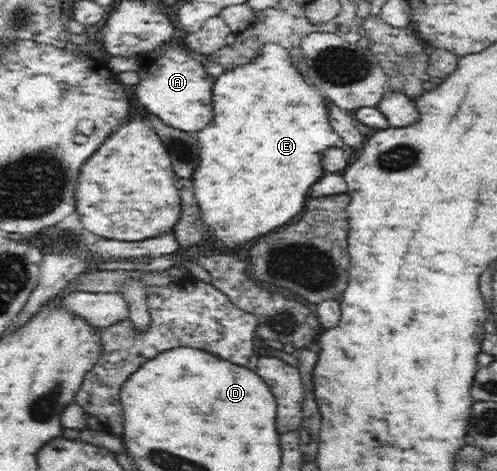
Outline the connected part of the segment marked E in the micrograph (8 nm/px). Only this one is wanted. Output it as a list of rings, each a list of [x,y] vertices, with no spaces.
[[[267,42],[260,47],[259,53],[250,61],[234,68],[234,70],[226,70],[223,74],[216,77],[213,82],[214,88],[211,88],[211,102],[214,104],[214,120],[202,130],[198,132],[198,140],[200,140],[200,148],[202,148],[202,156],[200,156],[200,164],[194,170],[194,194],[198,205],[200,205],[200,213],[204,223],[208,225],[209,240],[213,240],[213,244],[222,244],[222,246],[238,246],[244,244],[250,238],[256,238],[260,234],[266,234],[270,230],[274,230],[276,226],[286,224],[292,216],[296,216],[300,210],[305,207],[305,202],[309,199],[306,192],[312,184],[320,180],[325,174],[323,166],[320,166],[320,160],[325,150],[332,146],[342,148],[343,140],[339,134],[332,128],[330,117],[328,117],[328,100],[317,87],[312,86],[307,77],[298,71],[298,68],[292,63],[292,57],[286,48],[274,42]]]

